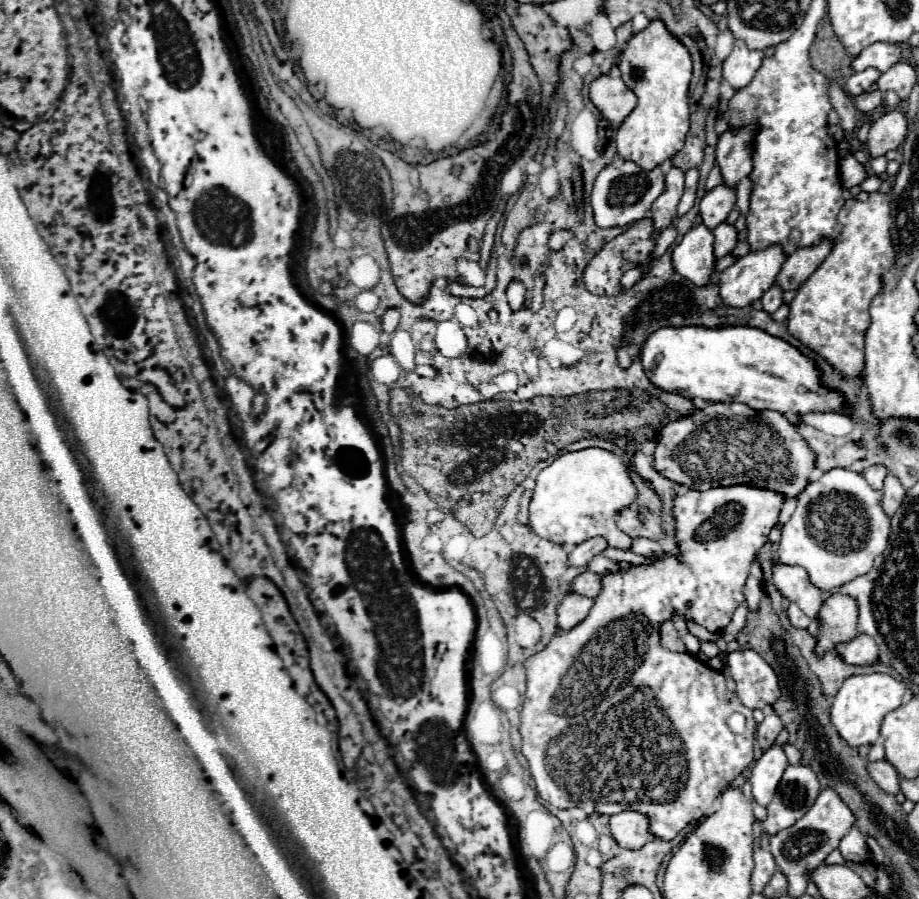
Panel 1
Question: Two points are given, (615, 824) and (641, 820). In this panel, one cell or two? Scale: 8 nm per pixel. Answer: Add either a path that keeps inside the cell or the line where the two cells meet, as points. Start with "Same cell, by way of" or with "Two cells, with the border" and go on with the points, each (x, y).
Same cell, by way of (627, 817)

